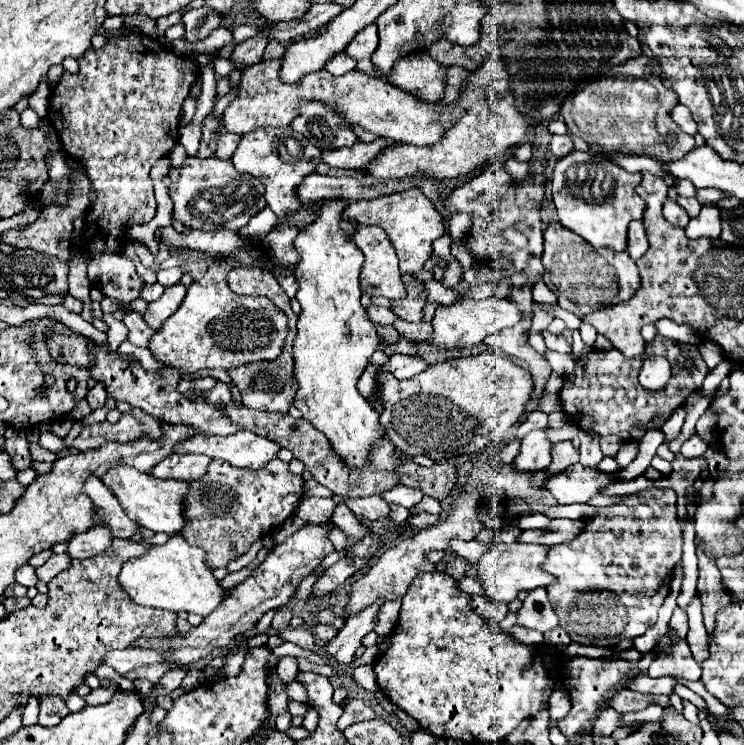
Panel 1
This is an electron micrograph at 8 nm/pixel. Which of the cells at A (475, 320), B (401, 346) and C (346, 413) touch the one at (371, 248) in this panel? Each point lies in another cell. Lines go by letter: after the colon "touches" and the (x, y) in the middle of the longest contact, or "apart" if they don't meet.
A: apart
B: apart
C: touches (363, 257)

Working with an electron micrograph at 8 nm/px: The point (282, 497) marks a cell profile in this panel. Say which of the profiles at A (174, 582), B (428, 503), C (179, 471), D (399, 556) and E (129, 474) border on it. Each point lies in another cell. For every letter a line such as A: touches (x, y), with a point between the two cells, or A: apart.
A: touches (197, 547)
B: apart
C: touches (204, 475)
D: apart
E: touches (186, 509)

